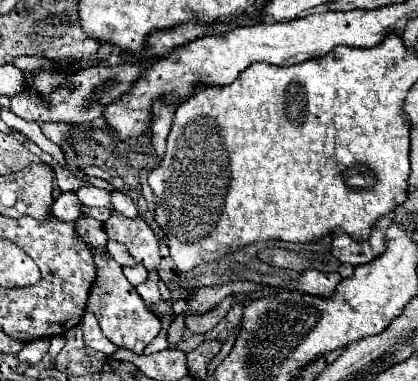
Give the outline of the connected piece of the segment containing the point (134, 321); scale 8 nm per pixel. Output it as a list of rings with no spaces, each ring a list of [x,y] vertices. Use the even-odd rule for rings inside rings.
[[[81,215],[77,221],[75,221],[75,227],[77,227],[77,237],[89,245],[93,249],[93,259],[95,259],[95,265],[97,265],[97,279],[95,279],[95,285],[89,293],[89,301],[87,301],[87,311],[91,311],[99,325],[101,325],[101,331],[103,335],[117,347],[125,347],[125,349],[131,349],[133,353],[141,355],[143,349],[159,335],[161,331],[161,321],[159,317],[153,317],[153,313],[149,313],[145,309],[145,303],[143,299],[139,297],[139,293],[135,291],[135,287],[125,279],[123,271],[121,271],[121,265],[115,263],[115,259],[107,253],[107,233],[103,229],[103,223],[99,223],[97,219],[89,217],[89,215]]]

